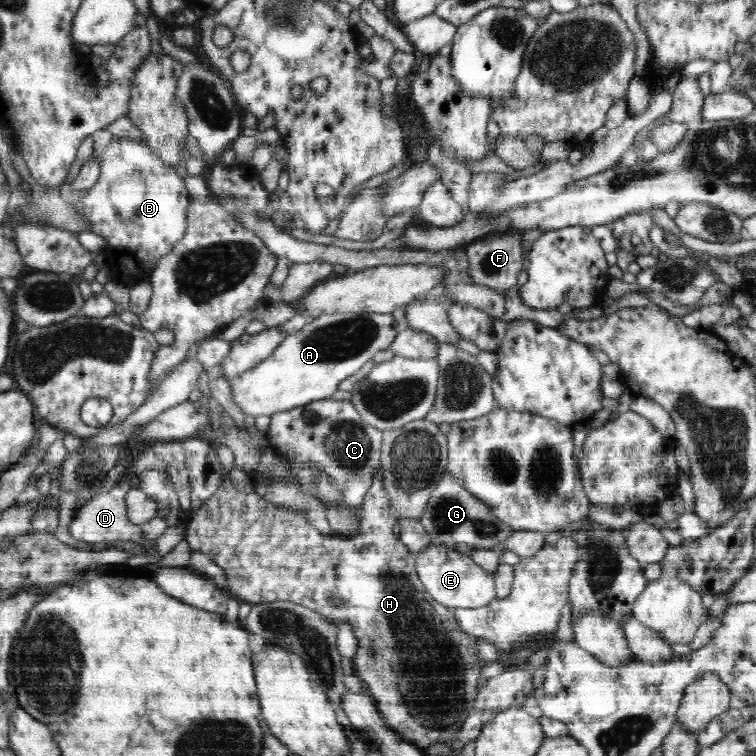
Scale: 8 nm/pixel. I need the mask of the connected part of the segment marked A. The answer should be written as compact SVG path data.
M336 312L320 314L301 330L286 335L268 358L250 370L246 370L240 376L234 376L229 381L233 401L245 415L257 417L260 415L272 416L275 413L296 409L297 406L307 405L309 402L328 399L339 389L340 382L358 373L366 363L372 363L376 352L390 349L396 334L398 334L398 323L392 313Z

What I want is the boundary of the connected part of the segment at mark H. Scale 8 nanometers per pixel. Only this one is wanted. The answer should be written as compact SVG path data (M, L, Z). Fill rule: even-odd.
M380 468L374 474L372 486L368 490L368 494L364 496L361 509L361 518L359 528L354 535L341 536L335 533L330 535L322 534L319 529L312 526L307 520L307 515L302 511L294 510L287 506L278 506L261 498L257 493L241 494L236 490L228 471L223 474L223 482L218 488L216 494L208 499L196 512L188 515L185 521L185 539L192 549L192 552L200 552L212 558L218 566L224 569L226 577L228 577L227 592L230 596L238 599L240 602L250 604L258 604L260 602L274 602L274 600L289 600L296 604L301 604L314 612L321 614L326 620L331 623L339 624L348 622L354 635L359 641L357 644L357 652L353 660L354 674L359 677L359 680L365 687L366 692L374 698L379 713L385 720L386 726L394 730L396 734L406 742L419 747L425 751L429 746L434 744L446 744L452 742L464 720L472 711L472 706L475 704L476 696L479 694L478 678L485 662L478 657L478 649L476 649L476 637L464 632L455 619L455 609L453 607L444 606L436 602L427 592L422 584L420 577L416 571L416 555L407 549L403 542L400 542L399 537L394 535L394 523L397 518L392 513L389 493L385 490L383 484L383 470Z

